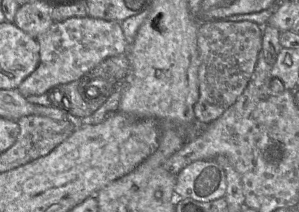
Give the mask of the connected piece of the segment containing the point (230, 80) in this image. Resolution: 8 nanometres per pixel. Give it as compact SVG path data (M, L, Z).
M224 19L202 22L197 33L200 57L199 98L194 106L196 122L208 125L232 106L246 89L262 48L263 26L251 21Z

